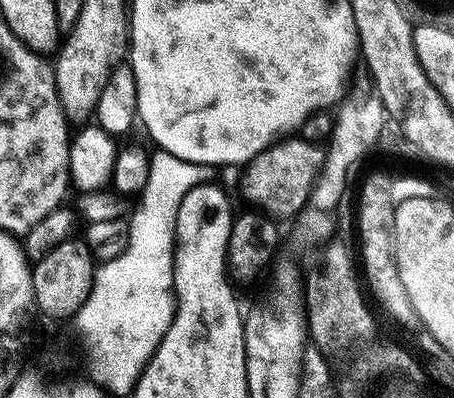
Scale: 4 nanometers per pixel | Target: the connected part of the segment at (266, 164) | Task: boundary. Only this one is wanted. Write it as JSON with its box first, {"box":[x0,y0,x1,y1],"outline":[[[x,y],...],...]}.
{"box":[242,135,324,214],"outline":[[[298,135],[280,139],[247,162],[242,170],[243,197],[251,204],[248,206],[264,214],[291,213],[302,201],[304,204],[308,200],[323,160],[324,150],[319,145],[310,145]]]}

